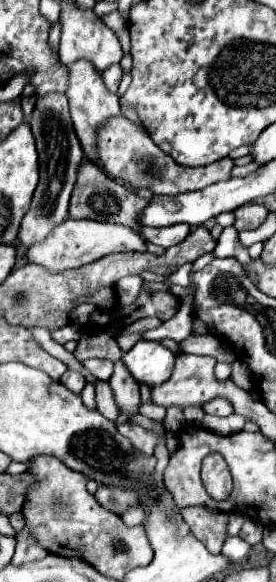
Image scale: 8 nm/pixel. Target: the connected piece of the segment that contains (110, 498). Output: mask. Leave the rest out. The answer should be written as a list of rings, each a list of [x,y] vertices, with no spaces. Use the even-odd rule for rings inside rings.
[[[100,486],[94,496],[100,502],[100,506],[104,506],[106,510],[110,510],[118,516],[122,516],[128,508],[140,504],[136,492],[124,490],[124,488],[118,488],[118,486]]]

